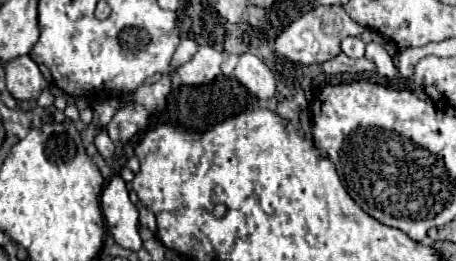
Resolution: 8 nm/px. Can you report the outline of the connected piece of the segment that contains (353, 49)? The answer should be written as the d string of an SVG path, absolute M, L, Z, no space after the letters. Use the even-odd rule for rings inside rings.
M346 36L346 38L342 40L340 48L342 48L342 52L344 52L346 56L350 56L350 58L362 58L366 44L364 44L364 40L360 40L358 36Z

